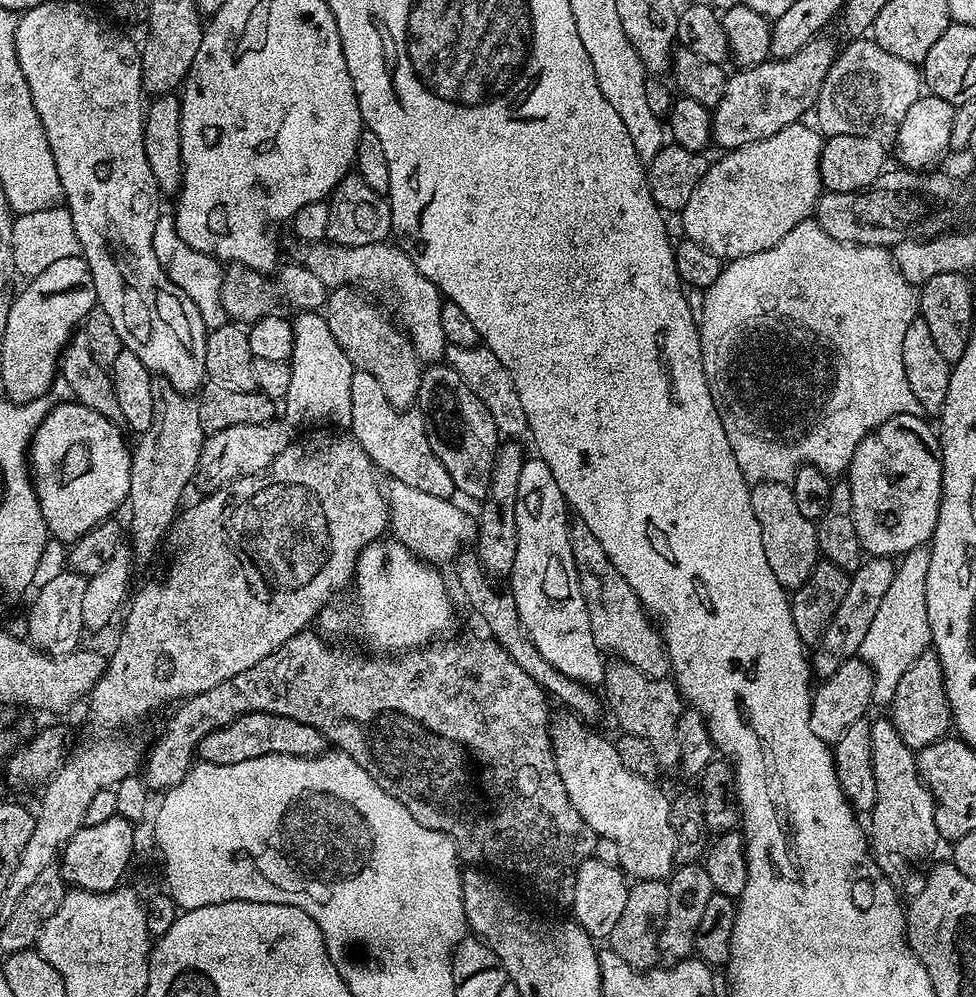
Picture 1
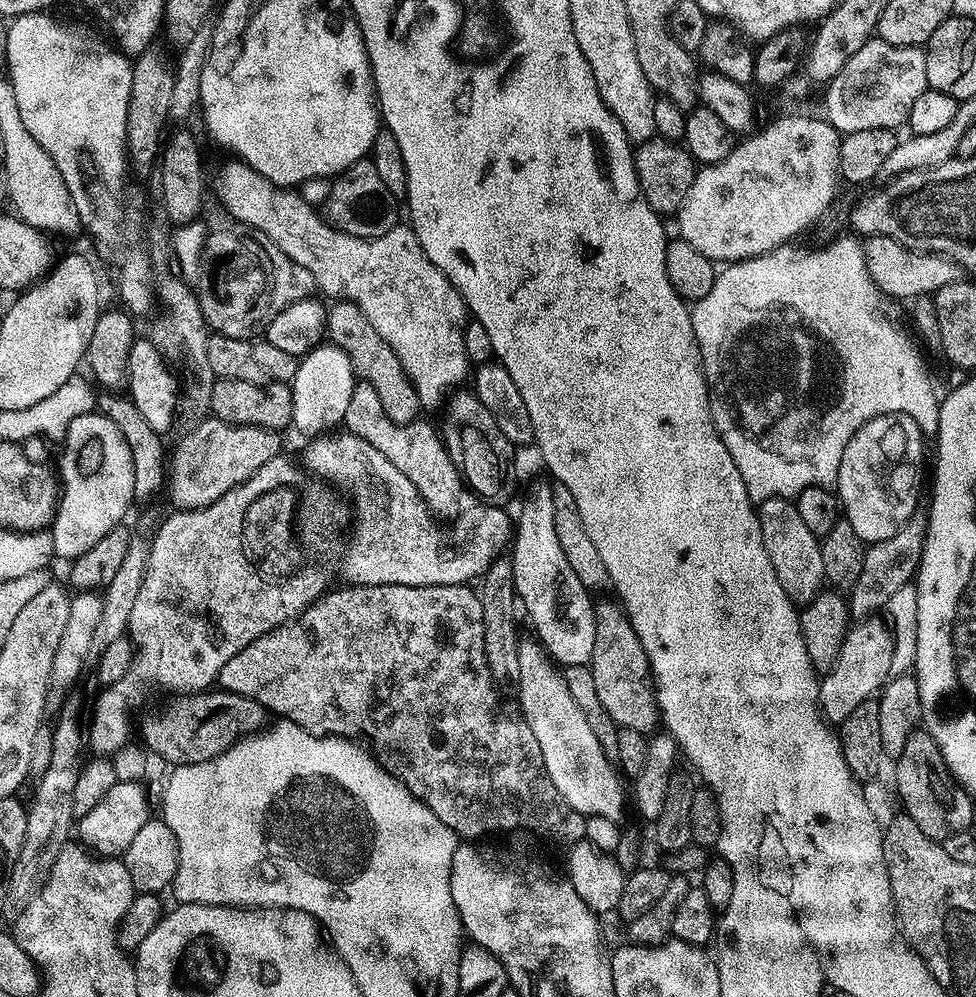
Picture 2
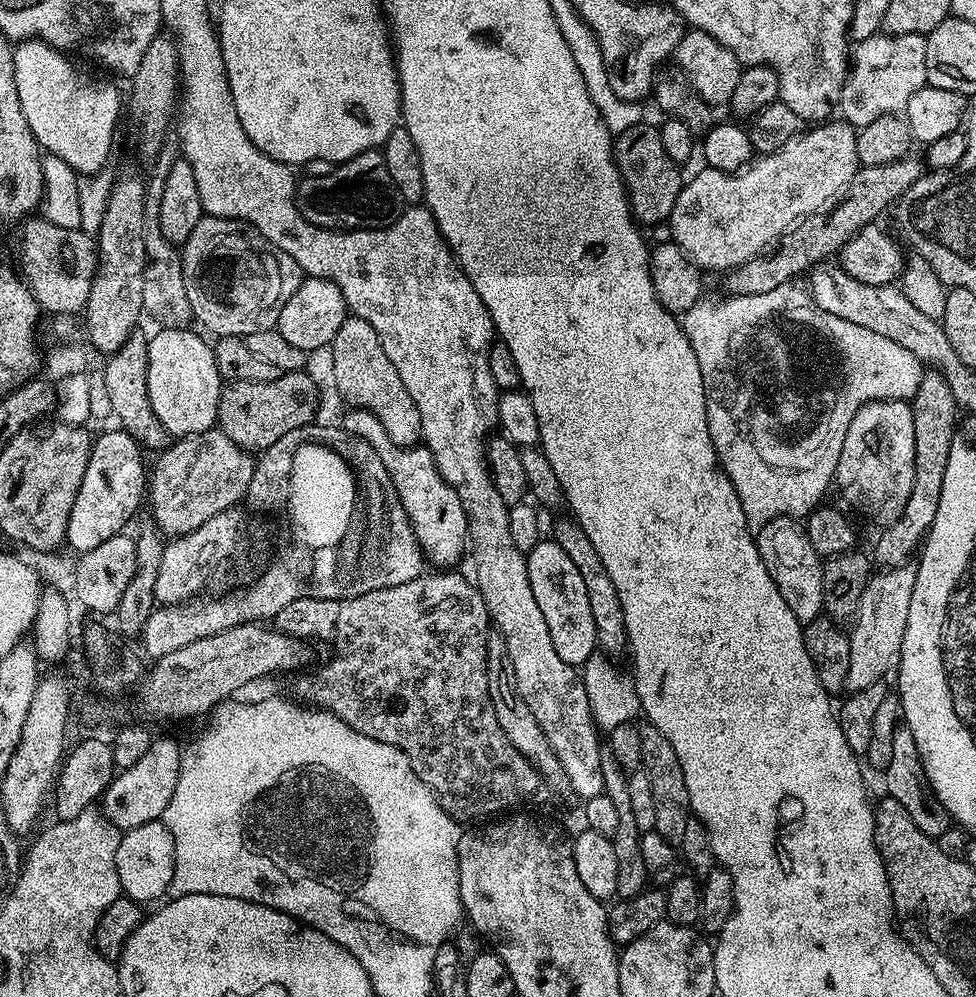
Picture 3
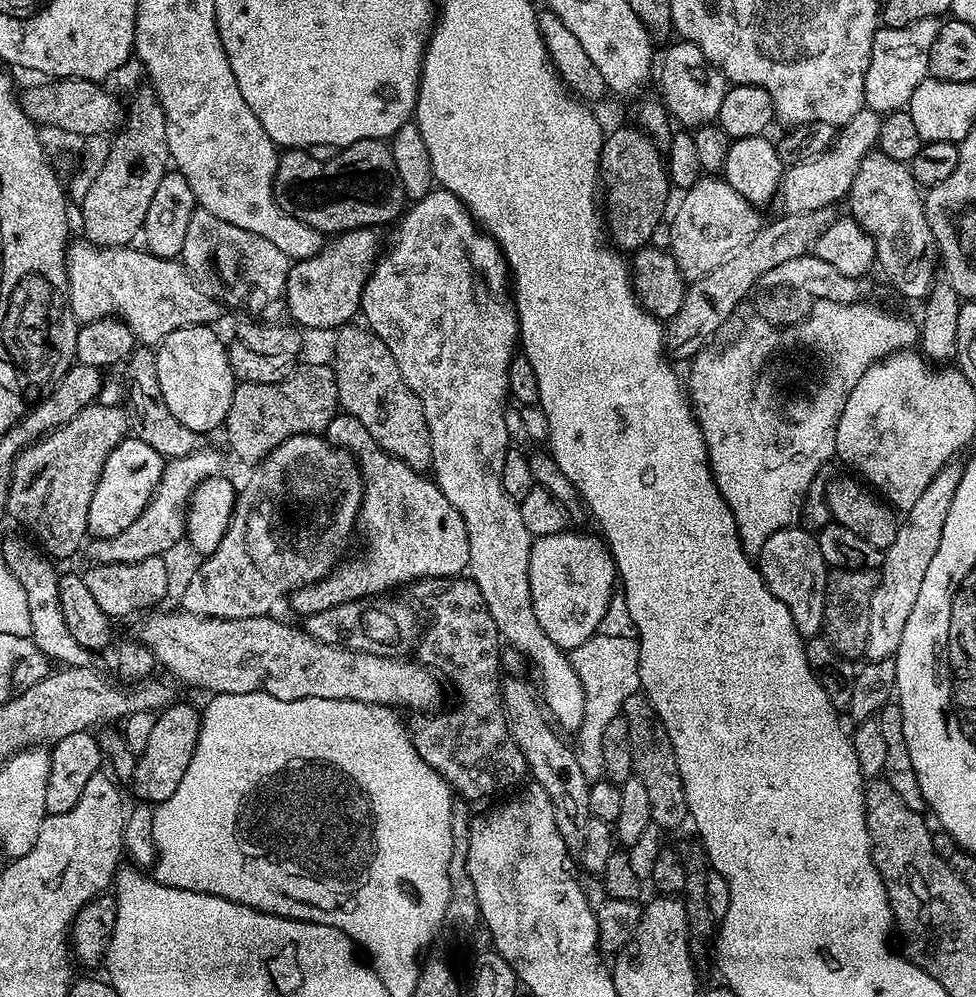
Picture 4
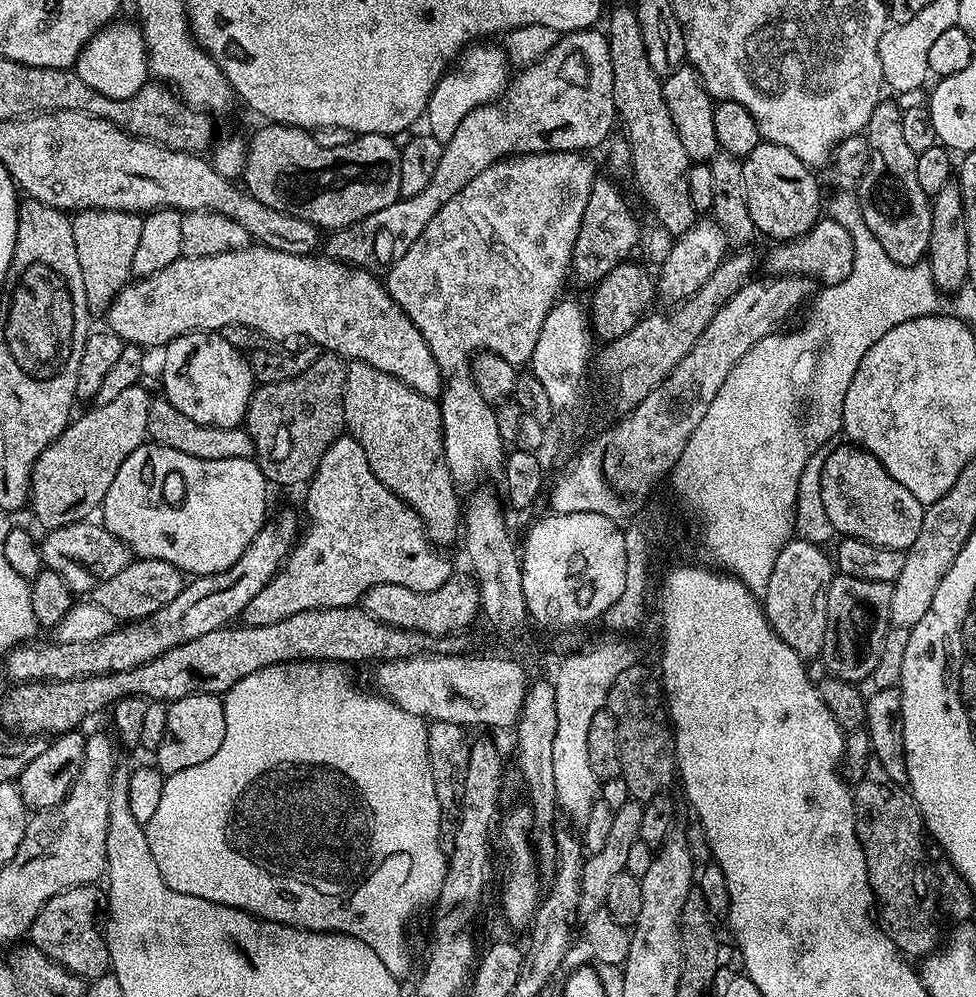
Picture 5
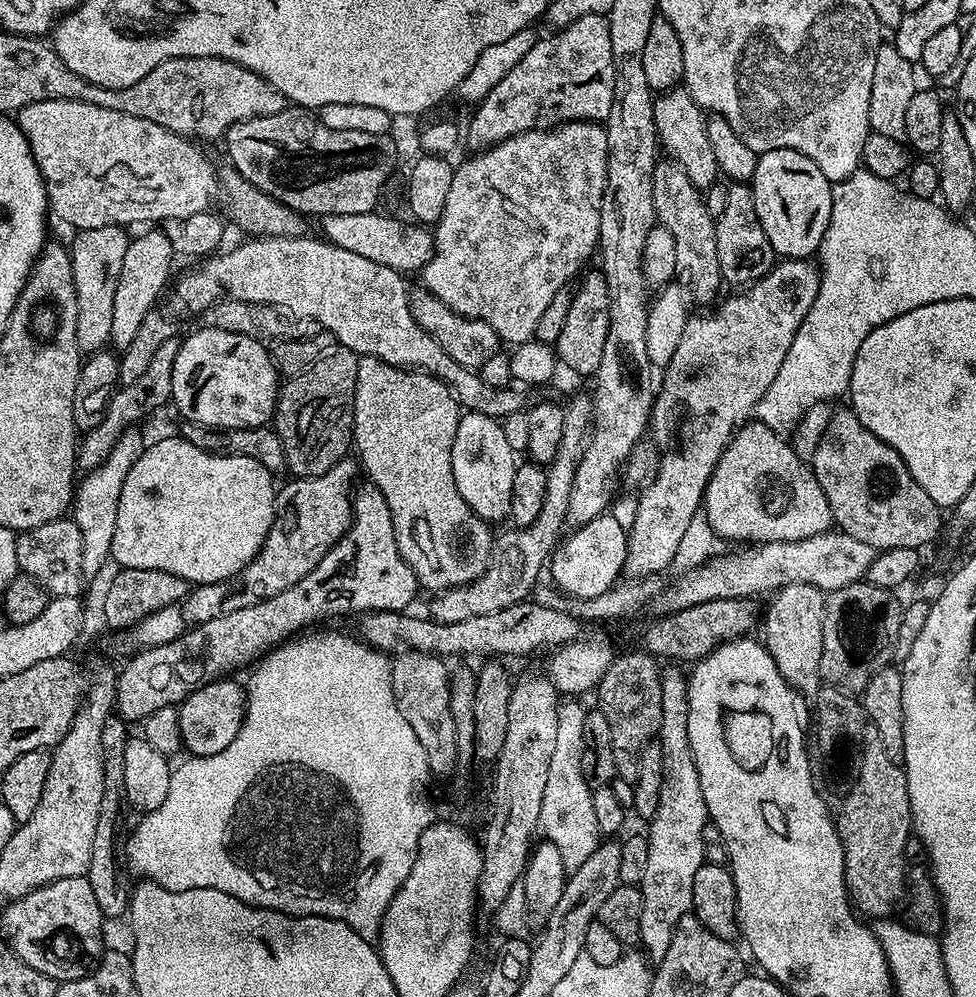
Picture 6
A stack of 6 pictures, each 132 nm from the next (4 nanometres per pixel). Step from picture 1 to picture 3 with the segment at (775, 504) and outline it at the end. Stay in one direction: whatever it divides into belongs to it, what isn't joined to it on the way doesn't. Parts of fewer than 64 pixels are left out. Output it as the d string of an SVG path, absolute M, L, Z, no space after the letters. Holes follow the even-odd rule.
M778 516L766 522L755 533L758 554L762 562L766 562L766 570L770 570L770 578L778 586L778 594L786 601L786 606L794 610L794 618L798 618L801 625L824 612L824 591L822 590L822 574L824 565L822 558L810 546L810 538L806 534L803 523L794 516Z

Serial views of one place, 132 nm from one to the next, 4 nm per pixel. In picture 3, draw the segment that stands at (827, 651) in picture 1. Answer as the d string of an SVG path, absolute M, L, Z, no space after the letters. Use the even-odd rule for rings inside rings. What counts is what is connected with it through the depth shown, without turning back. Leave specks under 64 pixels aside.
M928 371L921 375L918 390L910 401L914 418L914 486L910 486L906 510L902 510L902 514L898 514L898 518L881 531L884 533L870 548L871 559L884 570L909 563L911 556L908 555L912 551L913 555L921 547L932 528L938 514L938 498L942 498L942 478L946 478L950 446L958 427L958 409L950 386L941 372Z

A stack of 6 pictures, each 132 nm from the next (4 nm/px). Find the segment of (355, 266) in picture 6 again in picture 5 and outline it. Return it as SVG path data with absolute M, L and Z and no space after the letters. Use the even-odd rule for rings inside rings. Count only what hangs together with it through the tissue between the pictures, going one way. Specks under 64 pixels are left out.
M249 246L226 254L213 256L181 255L162 270L149 276L141 276L125 284L108 308L107 327L115 336L121 336L129 344L139 344L141 349L163 349L174 338L191 332L216 332L227 324L241 324L260 332L269 341L288 340L291 336L305 336L324 352L335 352L345 361L361 360L382 374L398 378L418 394L439 397L444 391L444 375L440 373L426 338L410 322L407 314L388 293L385 281L379 275L363 268L353 268L339 260L313 254L299 256L282 250Z

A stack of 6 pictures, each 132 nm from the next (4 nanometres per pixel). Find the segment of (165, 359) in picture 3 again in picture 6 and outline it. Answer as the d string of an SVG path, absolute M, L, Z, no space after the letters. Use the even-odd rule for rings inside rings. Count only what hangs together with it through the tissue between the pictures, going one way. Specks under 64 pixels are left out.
M203 326L197 332L180 340L180 349L172 367L171 403L185 417L185 421L203 424L205 428L262 428L276 415L276 398L280 394L281 377L276 371L272 353L261 341L246 334L230 334L230 330L218 330Z

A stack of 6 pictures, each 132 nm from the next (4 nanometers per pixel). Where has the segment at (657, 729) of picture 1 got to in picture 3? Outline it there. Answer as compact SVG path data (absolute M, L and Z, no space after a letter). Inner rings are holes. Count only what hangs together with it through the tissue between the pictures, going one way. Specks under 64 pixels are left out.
M571 519L560 520L553 526L550 532L551 539L555 540L562 550L578 566L578 574L582 574L582 582L586 586L586 598L590 601L590 614L594 614L594 626L596 627L596 642L599 651L604 654L613 654L629 647L628 631L624 625L624 611L622 602L618 602L618 590L614 587L614 581L610 574L606 574L606 566L602 566L602 558L598 558L598 550L594 550L594 542L586 538L586 530Z

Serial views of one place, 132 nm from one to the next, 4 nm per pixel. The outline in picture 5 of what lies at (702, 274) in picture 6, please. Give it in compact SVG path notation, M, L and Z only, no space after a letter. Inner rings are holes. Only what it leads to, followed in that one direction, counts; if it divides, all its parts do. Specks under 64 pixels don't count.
M631 3L616 4L610 12L611 8L606 16L606 35L614 70L614 102L622 128L624 124L623 135L632 150L630 172L636 175L636 184L656 215L655 223L675 238L690 230L690 226L698 219L694 206L690 206L690 161L682 147L682 138L678 138L674 118L670 118L670 110L666 110L661 77L650 70L650 61L646 58L646 42L642 38L642 26L636 17L635 7Z

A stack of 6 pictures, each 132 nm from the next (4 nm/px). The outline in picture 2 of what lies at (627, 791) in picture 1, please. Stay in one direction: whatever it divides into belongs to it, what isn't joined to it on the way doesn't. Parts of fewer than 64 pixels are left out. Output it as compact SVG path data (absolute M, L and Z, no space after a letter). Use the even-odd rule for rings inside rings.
M521 639L518 646L518 691L520 708L528 723L527 731L534 734L538 750L542 750L544 773L550 782L554 782L558 794L562 794L562 798L566 798L566 802L570 802L570 806L585 818L602 816L619 821L624 812L621 773L614 767L613 761L606 758L602 746L598 746L598 738L594 738L594 730L590 730L590 722L586 722L582 706L574 702L557 661L549 656L548 649L539 639L531 639Z

